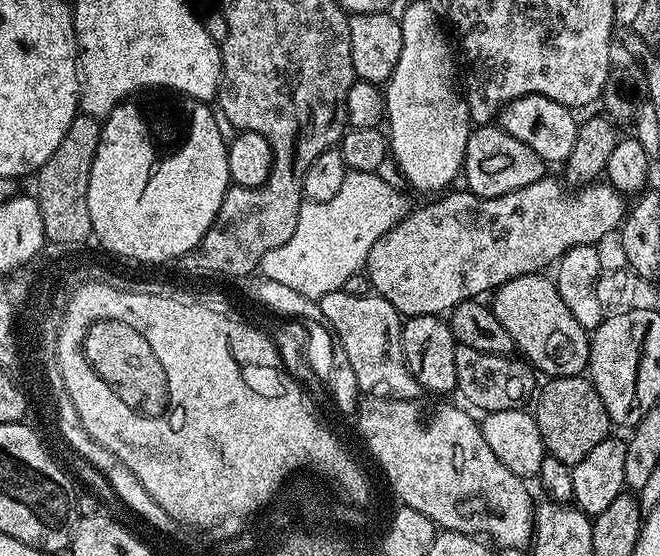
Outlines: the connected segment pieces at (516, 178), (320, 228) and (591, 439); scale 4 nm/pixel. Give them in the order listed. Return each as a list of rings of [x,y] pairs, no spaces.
[[[476,126],[468,135],[462,180],[465,180],[467,191],[489,200],[502,194],[510,194],[514,190],[522,190],[522,186],[530,186],[530,182],[538,182],[546,174],[546,161],[526,142],[518,142],[506,130],[499,126]]]
[[[349,171],[342,190],[330,202],[301,203],[298,226],[294,226],[290,242],[270,250],[262,258],[259,271],[263,279],[290,286],[290,290],[319,301],[321,296],[341,291],[346,278],[357,275],[367,265],[374,242],[400,223],[409,211],[407,198],[380,174]]]
[[[583,375],[545,379],[535,393],[535,404],[536,425],[538,434],[542,434],[545,453],[569,466],[582,462],[598,442],[609,439],[611,432],[608,431],[614,428],[612,419],[606,414],[606,406],[602,406],[602,398],[598,398],[598,390],[591,379]]]

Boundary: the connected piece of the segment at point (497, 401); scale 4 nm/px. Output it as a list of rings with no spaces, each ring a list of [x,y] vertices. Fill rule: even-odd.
[[[457,347],[454,354],[454,370],[456,371],[456,392],[464,395],[473,404],[471,405],[473,409],[481,408],[481,413],[484,414],[524,408],[527,400],[529,403],[533,399],[538,388],[538,376],[532,365],[511,355],[495,356],[482,354],[478,350]]]

